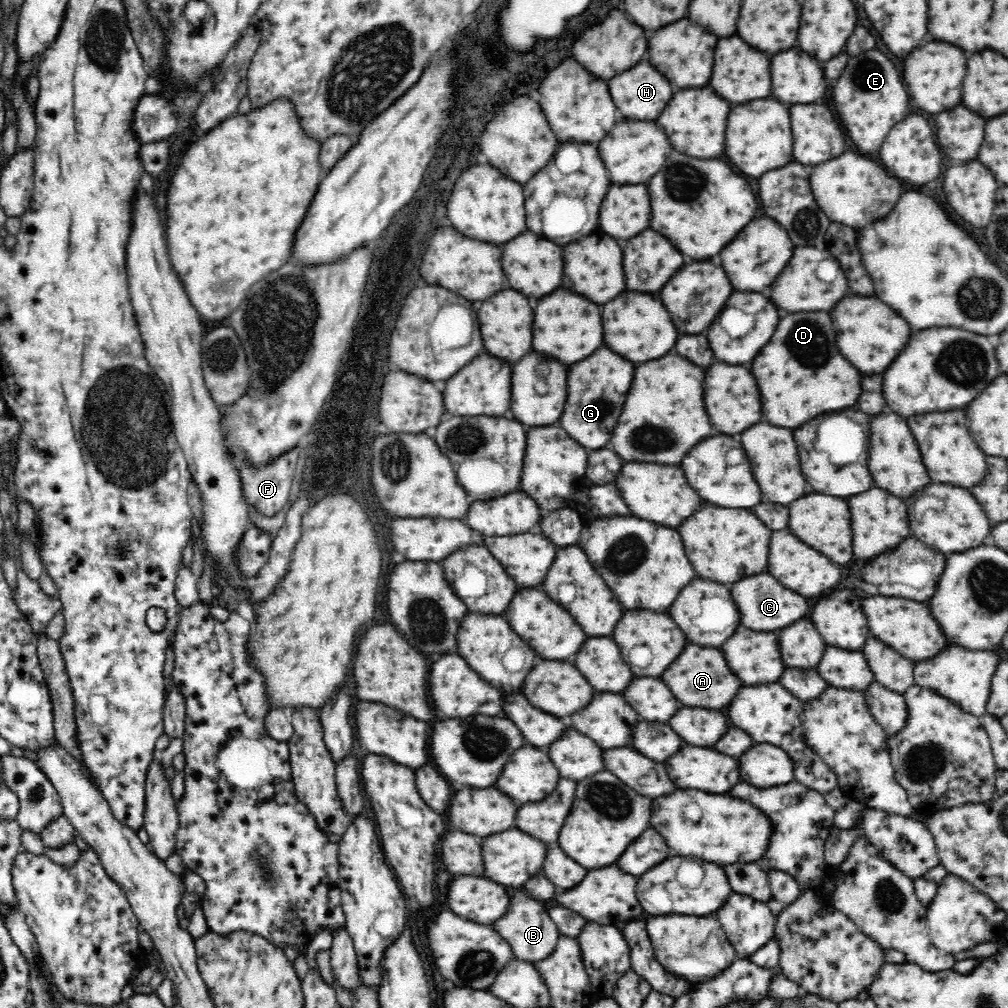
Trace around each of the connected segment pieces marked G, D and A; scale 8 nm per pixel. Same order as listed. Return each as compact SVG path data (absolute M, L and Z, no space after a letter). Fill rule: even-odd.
M598 348L592 356L570 368L570 400L562 414L562 428L586 448L604 448L614 434L618 418L624 410L626 396L634 382L636 366L610 348ZM596 376L596 378L594 378Z
M792 312L784 316L772 336L770 344L762 348L762 352L754 358L754 374L758 376L758 384L762 388L764 398L764 416L770 424L778 424L782 428L798 428L812 420L812 416L820 416L832 410L855 406L860 396L860 382L864 374L854 368L840 352L836 344L836 328L828 312Z
M690 646L678 660L664 672L666 684L670 684L672 692L688 706L704 706L704 708L722 708L728 706L738 690L744 686L742 680L732 674L728 662L718 648L704 648L704 646Z

